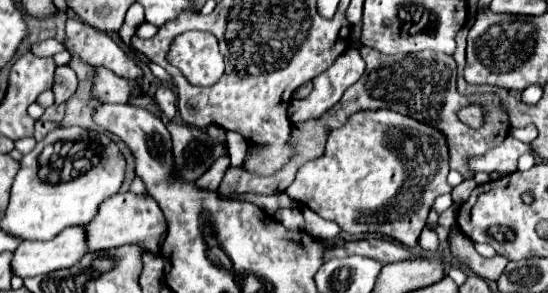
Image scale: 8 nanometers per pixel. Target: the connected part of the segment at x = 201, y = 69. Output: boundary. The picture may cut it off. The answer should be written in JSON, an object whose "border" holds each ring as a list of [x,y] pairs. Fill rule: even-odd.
{"border":[[[193,30],[178,35],[168,49],[172,63],[192,85],[212,85],[224,73],[224,59],[218,49],[218,39],[208,31]]]}

